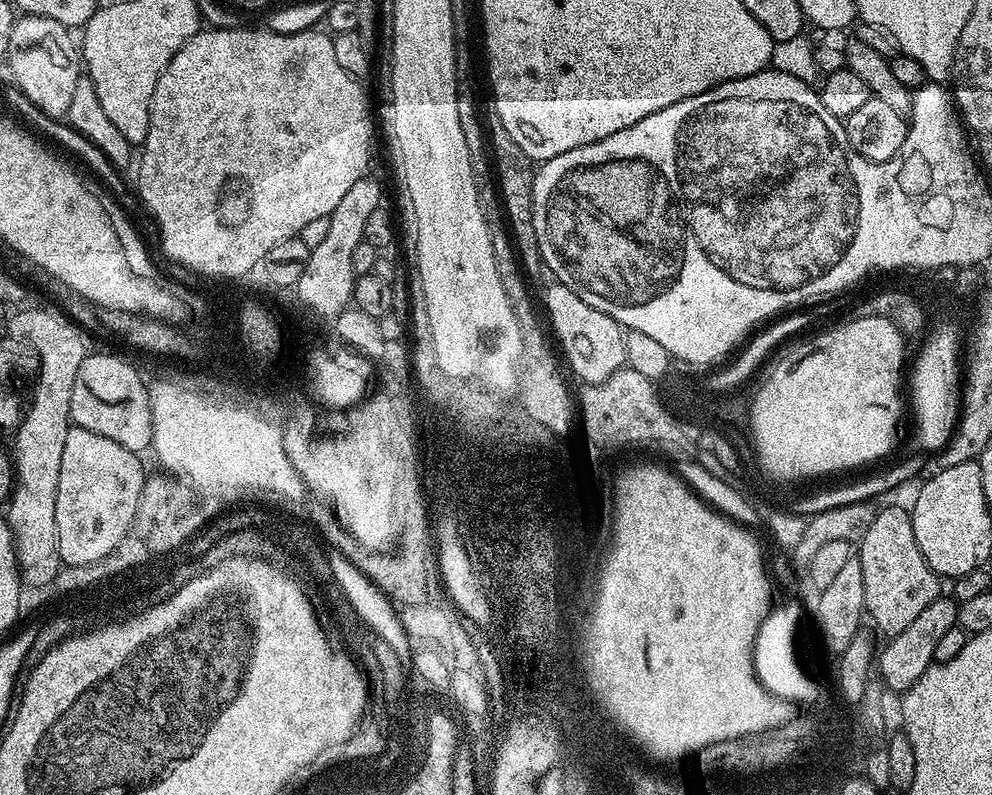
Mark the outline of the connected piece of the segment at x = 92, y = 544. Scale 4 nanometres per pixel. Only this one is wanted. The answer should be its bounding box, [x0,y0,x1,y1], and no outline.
[54,425,146,565]

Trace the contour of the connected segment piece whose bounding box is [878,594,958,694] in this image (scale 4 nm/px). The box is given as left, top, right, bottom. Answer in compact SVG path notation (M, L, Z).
M951 595L937 596L930 606L926 606L926 610L922 610L922 614L918 614L918 618L914 618L914 622L910 622L910 626L906 626L906 630L902 630L902 634L891 637L885 648L883 645L878 656L878 676L884 681L885 689L892 691L893 688L896 694L903 694L910 686L914 686L914 682L918 682L918 678L922 678L922 674L936 660L934 649L938 641L946 634L946 630L957 627L957 607L957 601Z

